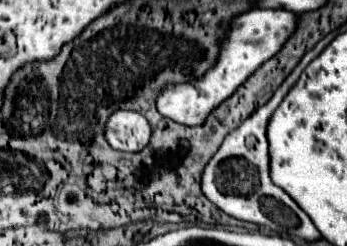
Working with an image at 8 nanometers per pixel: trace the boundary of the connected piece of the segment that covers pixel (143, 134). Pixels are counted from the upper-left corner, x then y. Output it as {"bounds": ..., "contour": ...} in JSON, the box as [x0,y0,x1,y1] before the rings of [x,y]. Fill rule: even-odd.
{"bounds":[105,110,151,152],"contour":[[[117,110],[105,128],[107,142],[121,152],[141,152],[151,140],[151,124],[139,112]]]}

